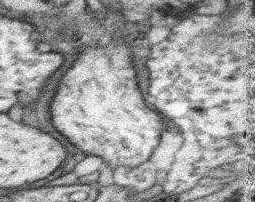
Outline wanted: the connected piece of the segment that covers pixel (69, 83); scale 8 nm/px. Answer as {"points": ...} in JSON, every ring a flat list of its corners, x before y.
{"points":[[120,37,110,40,111,47,87,49,81,40,73,47,79,47,79,55,73,66,60,77,58,90,51,102,51,119,59,133,65,137,86,156,96,156,107,159,105,163,111,167,139,167,145,163,159,143,159,137,165,129,165,123,156,110,149,108,143,100,143,95,137,85,137,75,132,66,132,49,128,43,123,43]]}

